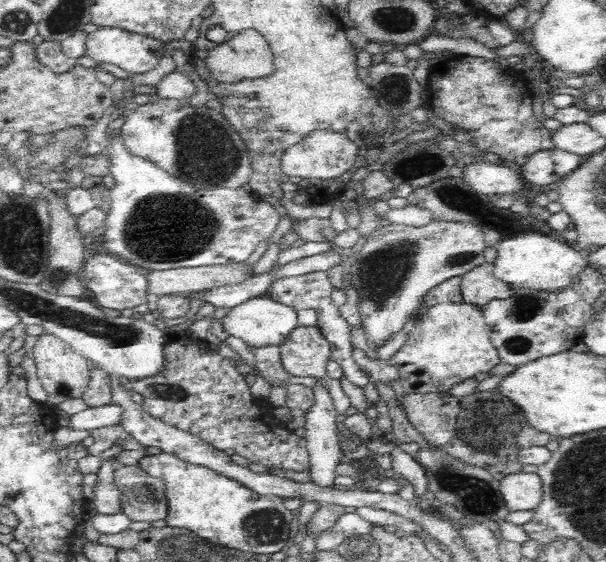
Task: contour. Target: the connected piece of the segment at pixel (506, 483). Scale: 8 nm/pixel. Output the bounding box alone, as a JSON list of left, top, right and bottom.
[500,471,542,512]

